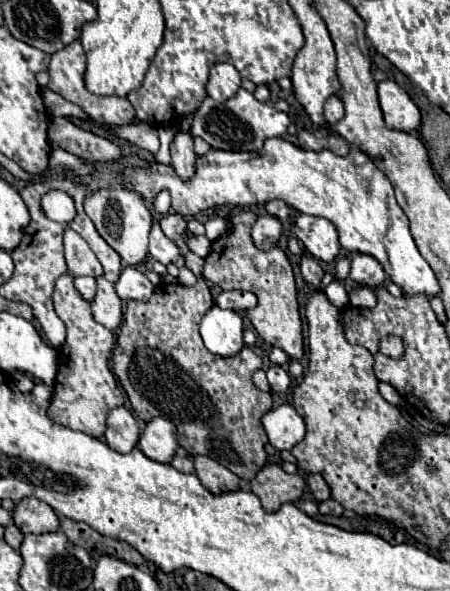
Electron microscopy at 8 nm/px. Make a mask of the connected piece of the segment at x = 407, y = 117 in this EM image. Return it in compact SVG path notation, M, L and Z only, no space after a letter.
M385 79L377 83L379 105L389 129L411 133L421 125L421 113L411 97L393 81Z

